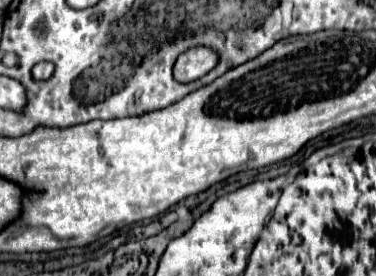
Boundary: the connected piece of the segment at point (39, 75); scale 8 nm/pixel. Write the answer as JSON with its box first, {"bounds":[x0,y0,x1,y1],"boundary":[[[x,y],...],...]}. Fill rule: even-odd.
{"bounds":[32,62,54,80],"boundary":[[[40,62],[32,68],[32,76],[34,80],[46,80],[54,74],[54,64],[52,62]]]}

